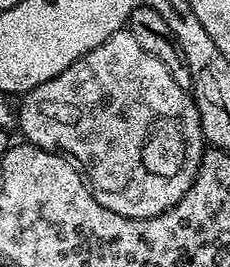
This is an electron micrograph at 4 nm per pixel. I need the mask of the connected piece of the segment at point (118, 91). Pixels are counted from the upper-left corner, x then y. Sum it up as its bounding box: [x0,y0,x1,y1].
[17,29,205,219]

